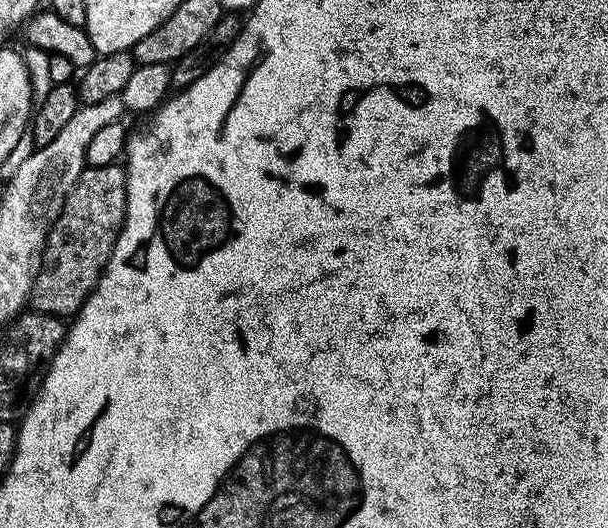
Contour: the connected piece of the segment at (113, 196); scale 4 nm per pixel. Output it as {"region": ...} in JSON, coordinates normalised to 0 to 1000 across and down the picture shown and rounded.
{"region":[[[204,313],[141,314],[123,356],[107,373],[100,407],[81,436],[67,513],[54,532],[51,580],[59,593],[92,595],[102,606],[125,597],[173,513],[189,455],[206,422],[207,402]]]}

